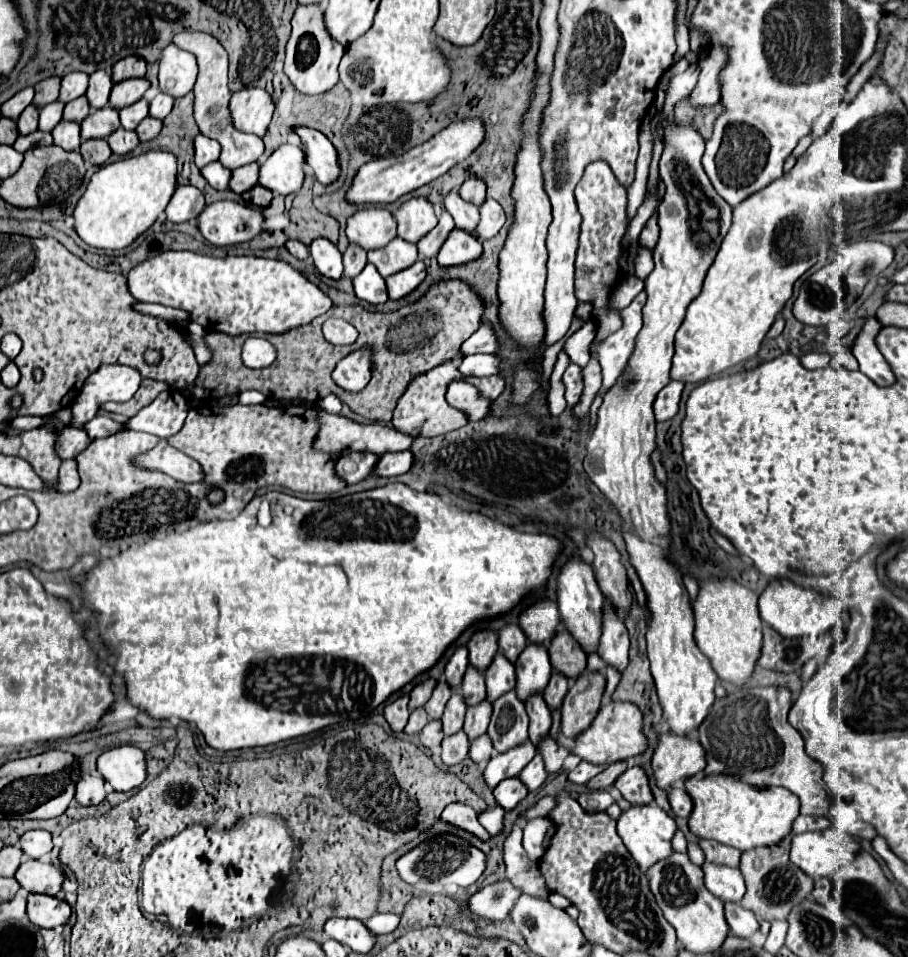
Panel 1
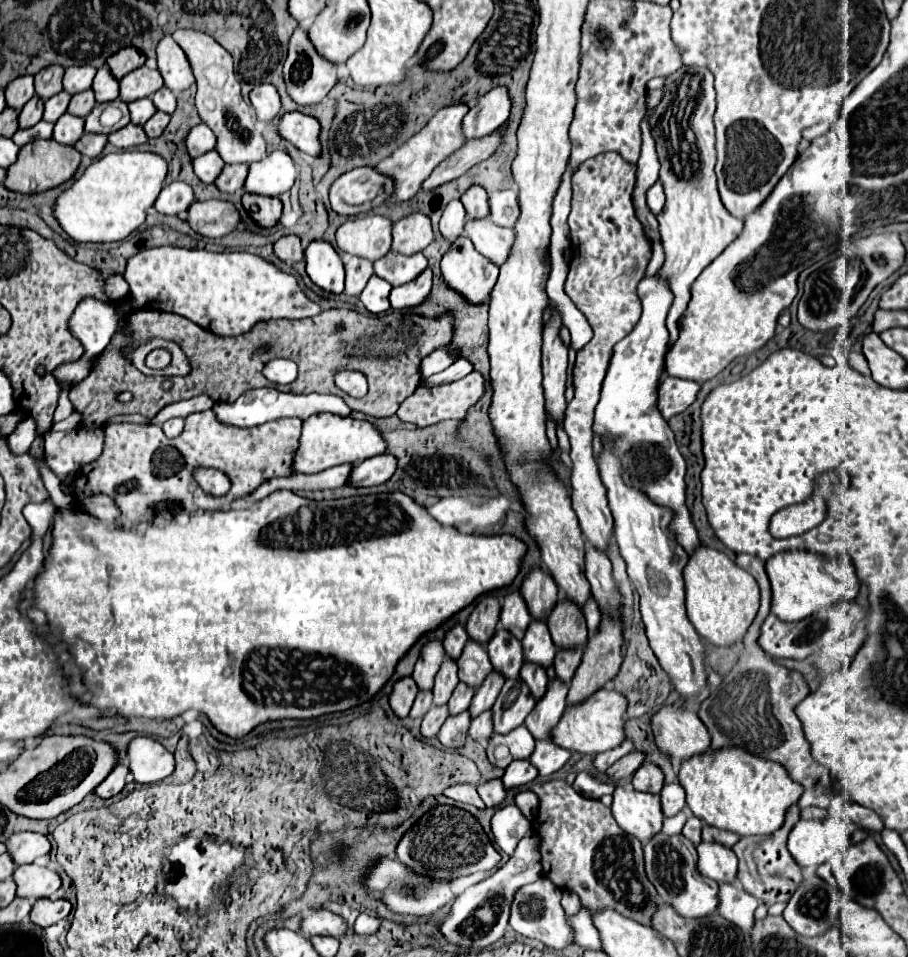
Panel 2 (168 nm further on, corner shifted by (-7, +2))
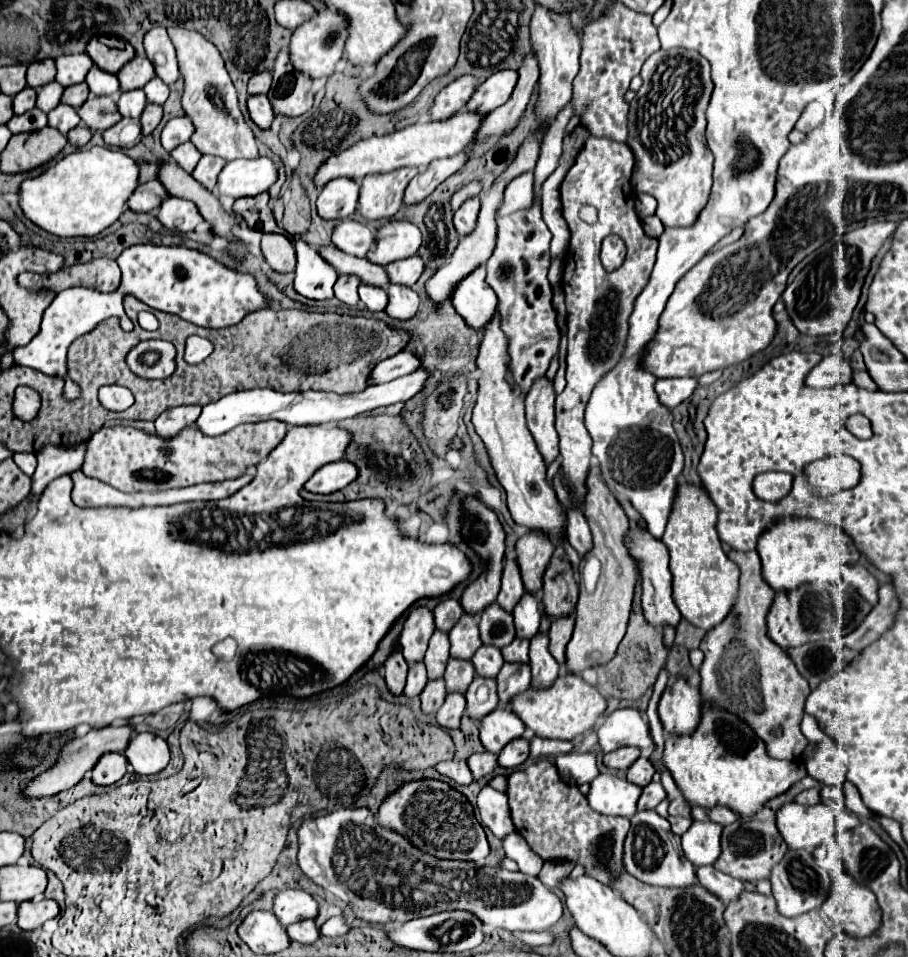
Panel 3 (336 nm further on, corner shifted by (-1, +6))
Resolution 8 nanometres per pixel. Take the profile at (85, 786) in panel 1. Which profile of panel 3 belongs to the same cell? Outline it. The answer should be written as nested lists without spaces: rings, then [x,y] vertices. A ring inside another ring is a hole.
[[[104,754],[92,770],[92,782],[98,786],[112,786],[126,774],[124,754]]]

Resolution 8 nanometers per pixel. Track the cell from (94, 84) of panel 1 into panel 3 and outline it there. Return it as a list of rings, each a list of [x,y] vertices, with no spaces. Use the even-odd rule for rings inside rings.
[[[98,66],[90,68],[86,76],[86,84],[90,92],[96,96],[112,96],[118,92],[118,78],[110,72],[102,72]]]

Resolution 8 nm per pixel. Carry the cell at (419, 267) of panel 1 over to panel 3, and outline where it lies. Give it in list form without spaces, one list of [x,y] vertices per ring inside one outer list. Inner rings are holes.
[[[390,284],[388,288],[388,306],[386,312],[392,318],[398,320],[408,320],[418,312],[420,306],[420,296],[402,284]]]

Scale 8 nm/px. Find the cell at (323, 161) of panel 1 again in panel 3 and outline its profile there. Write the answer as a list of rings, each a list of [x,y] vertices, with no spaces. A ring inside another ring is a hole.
[[[250,96],[248,98],[248,112],[250,112],[250,118],[264,130],[270,128],[276,118],[268,96]]]

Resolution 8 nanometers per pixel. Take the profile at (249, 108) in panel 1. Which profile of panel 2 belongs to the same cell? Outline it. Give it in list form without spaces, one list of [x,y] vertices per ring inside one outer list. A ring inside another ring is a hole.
[[[258,84],[250,92],[258,120],[274,120],[280,114],[280,96],[272,84]]]

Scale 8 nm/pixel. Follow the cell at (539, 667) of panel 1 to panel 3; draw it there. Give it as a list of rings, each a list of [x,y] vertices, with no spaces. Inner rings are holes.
[[[524,594],[522,600],[516,604],[512,616],[514,616],[514,626],[516,626],[516,636],[532,640],[540,628],[540,618],[542,618],[542,610],[538,606],[536,596]]]

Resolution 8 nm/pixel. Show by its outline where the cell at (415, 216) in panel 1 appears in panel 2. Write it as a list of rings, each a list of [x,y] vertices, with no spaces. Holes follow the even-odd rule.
[[[412,214],[412,216],[398,220],[392,226],[390,250],[404,254],[404,256],[412,256],[416,252],[422,252],[432,242],[432,238],[434,234],[432,234],[430,220],[420,214]]]

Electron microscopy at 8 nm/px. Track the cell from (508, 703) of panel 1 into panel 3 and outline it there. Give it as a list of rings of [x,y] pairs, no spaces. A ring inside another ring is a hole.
[[[504,664],[498,682],[498,706],[508,706],[516,694],[526,692],[530,688],[530,666],[526,664]]]

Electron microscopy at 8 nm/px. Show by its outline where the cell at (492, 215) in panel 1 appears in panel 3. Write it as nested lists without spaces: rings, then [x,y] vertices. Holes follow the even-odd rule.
[[[530,170],[510,180],[502,198],[502,208],[498,208],[498,216],[508,216],[522,208],[528,208],[532,206],[532,200],[534,200],[534,172]]]

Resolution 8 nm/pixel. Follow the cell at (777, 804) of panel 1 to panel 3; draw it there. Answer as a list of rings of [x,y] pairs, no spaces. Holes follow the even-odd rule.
[[[704,708],[700,726],[692,736],[666,736],[664,766],[690,806],[726,806],[740,818],[758,814],[766,802],[780,796],[806,776],[802,762],[774,760],[766,754],[764,742],[738,716],[718,708]]]

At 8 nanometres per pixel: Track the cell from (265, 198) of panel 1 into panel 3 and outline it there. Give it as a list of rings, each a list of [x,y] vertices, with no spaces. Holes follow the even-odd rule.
[[[258,194],[258,196],[246,196],[246,198],[238,198],[234,202],[234,212],[242,216],[242,220],[248,224],[250,230],[258,230],[258,232],[282,232],[276,224],[274,212],[268,206],[270,196]]]

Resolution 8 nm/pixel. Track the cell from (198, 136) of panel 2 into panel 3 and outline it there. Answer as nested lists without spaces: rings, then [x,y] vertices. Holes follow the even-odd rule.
[[[182,116],[182,118],[174,118],[170,120],[164,130],[162,130],[162,146],[166,150],[174,150],[178,144],[184,144],[190,140],[190,136],[194,134],[194,124],[190,124],[190,118]]]

